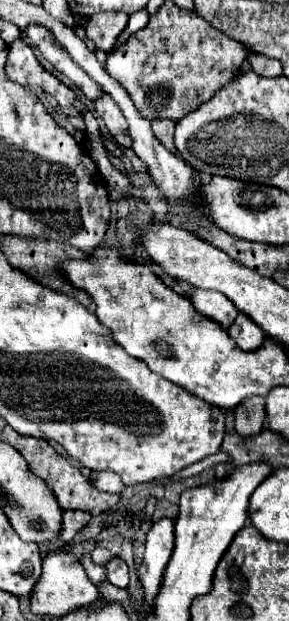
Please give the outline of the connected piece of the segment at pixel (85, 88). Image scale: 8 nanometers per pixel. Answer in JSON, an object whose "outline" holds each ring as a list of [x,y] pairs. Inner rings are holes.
{"outline":[[[28,26],[26,36],[28,36],[30,40],[34,40],[36,48],[40,50],[40,54],[42,54],[48,62],[52,62],[52,64],[56,66],[56,70],[62,72],[76,88],[80,88],[82,94],[84,94],[88,100],[96,100],[96,98],[102,94],[100,88],[96,86],[96,82],[92,82],[92,80],[88,78],[88,74],[84,74],[84,72],[80,70],[80,66],[76,66],[76,64],[72,62],[72,58],[68,58],[68,52],[48,34],[48,30],[44,30],[44,28],[40,28],[40,26]]]}

